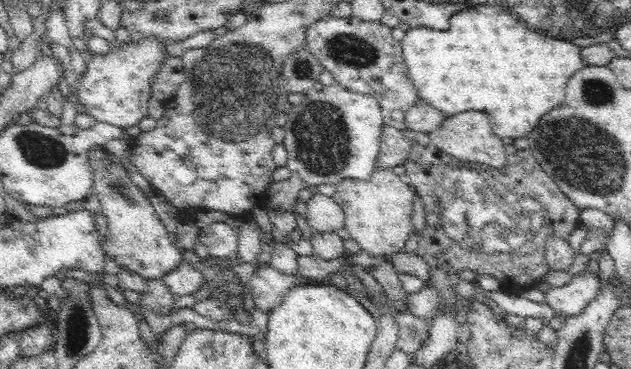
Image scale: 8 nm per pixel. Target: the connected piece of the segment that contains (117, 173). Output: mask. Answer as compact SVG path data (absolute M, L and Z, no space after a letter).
M103 146L89 148L87 157L92 174L90 192L97 197L100 213L106 218L109 227L109 233L101 245L103 252L119 267L137 273L145 280L161 279L180 263L182 256L146 197L147 193L132 183L125 167L116 162L114 155Z

